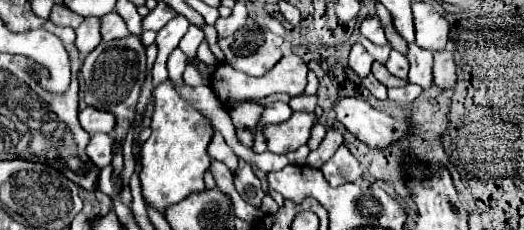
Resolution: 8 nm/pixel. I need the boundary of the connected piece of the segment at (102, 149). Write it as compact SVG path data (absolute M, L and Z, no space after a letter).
M104 133L92 135L90 143L86 145L86 155L90 157L90 161L92 161L98 169L110 165L112 155L114 155L114 153L112 153L112 139L110 139L110 135L104 135Z

